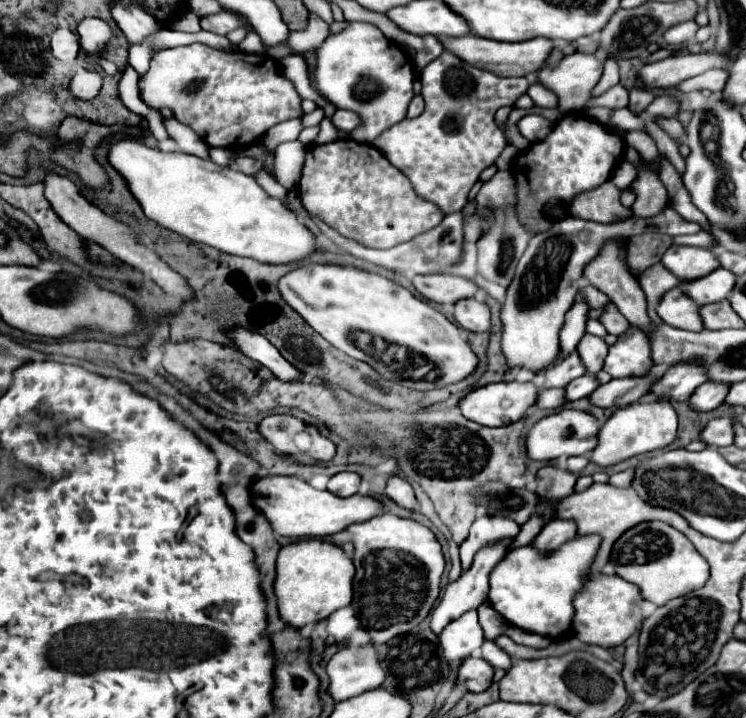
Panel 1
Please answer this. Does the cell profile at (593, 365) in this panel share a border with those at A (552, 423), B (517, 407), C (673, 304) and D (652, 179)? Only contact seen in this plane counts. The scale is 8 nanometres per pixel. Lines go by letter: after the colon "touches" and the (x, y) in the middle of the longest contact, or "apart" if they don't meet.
A: apart
B: apart
C: apart
D: apart

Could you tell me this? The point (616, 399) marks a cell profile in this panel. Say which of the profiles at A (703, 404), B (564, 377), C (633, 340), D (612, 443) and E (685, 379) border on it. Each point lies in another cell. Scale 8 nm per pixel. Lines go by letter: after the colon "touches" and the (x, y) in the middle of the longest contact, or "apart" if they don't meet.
A: apart
B: apart
C: touches (632, 376)
D: touches (631, 404)
E: touches (652, 384)

